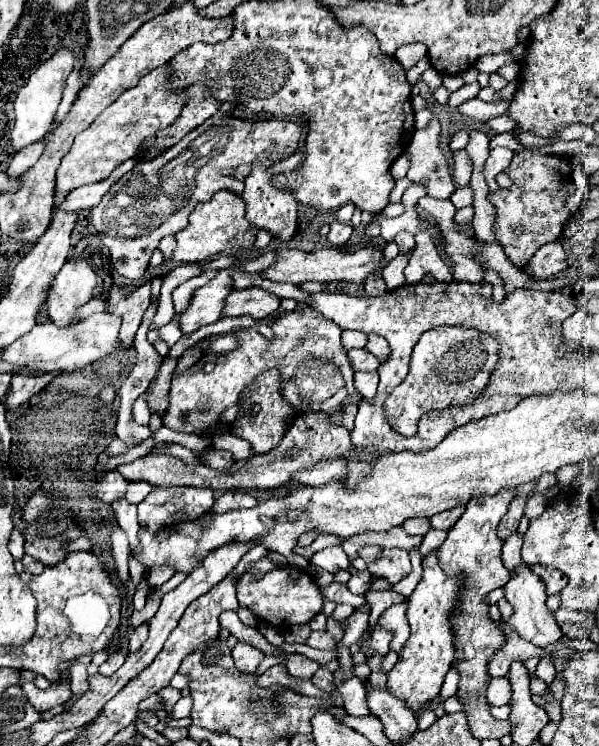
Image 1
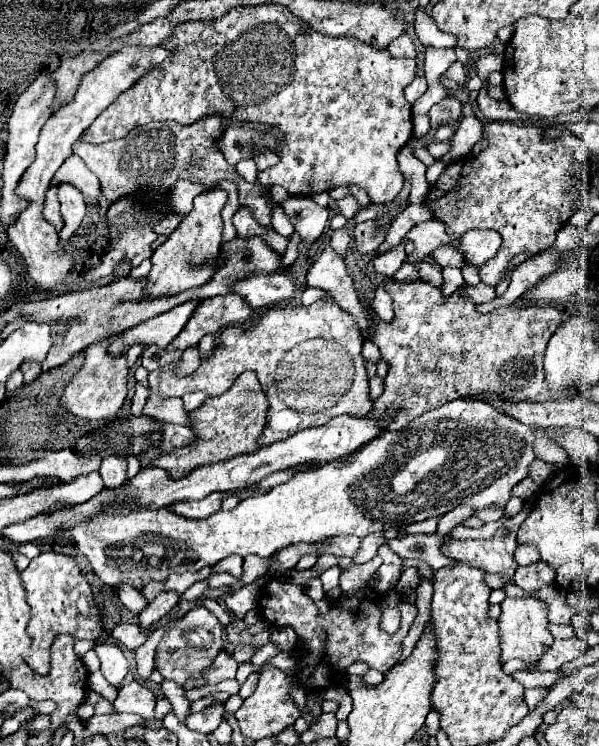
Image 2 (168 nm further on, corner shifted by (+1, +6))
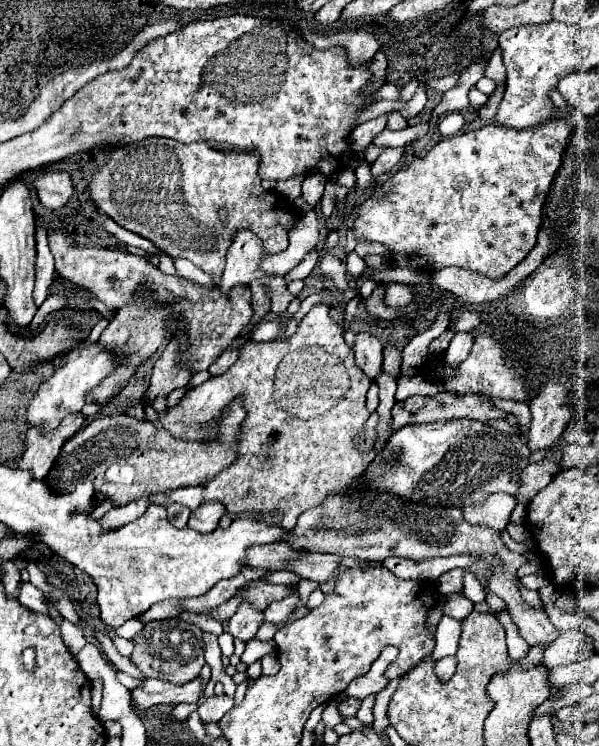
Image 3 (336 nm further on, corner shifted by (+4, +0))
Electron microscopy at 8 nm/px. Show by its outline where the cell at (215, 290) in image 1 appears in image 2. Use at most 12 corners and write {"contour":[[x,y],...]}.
{"contour":[[199,300],[185,302],[125,330],[111,352],[167,342],[183,330]]}

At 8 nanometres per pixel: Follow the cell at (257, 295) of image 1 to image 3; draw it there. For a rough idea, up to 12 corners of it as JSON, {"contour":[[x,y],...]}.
{"contour":[[170,340],[154,364],[146,402],[166,398],[188,384],[190,372],[178,362]]}

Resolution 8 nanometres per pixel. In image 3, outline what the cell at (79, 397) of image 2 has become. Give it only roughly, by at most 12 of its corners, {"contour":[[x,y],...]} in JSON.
{"contour":[[76,412],[40,436],[30,428],[24,438],[20,470],[42,480],[62,444],[84,426]]}

